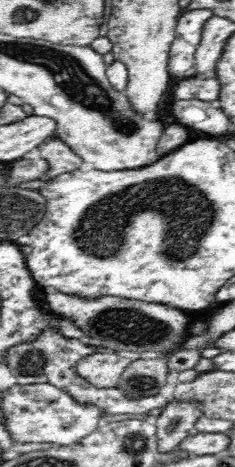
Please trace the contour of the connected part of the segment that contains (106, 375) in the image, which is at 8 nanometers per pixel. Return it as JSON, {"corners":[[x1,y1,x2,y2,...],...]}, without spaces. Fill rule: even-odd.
{"corners":[[113,352,95,353,77,361,76,371,97,388,115,388,131,359]]}

